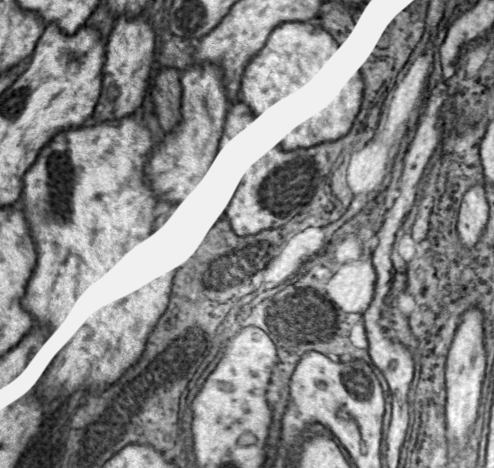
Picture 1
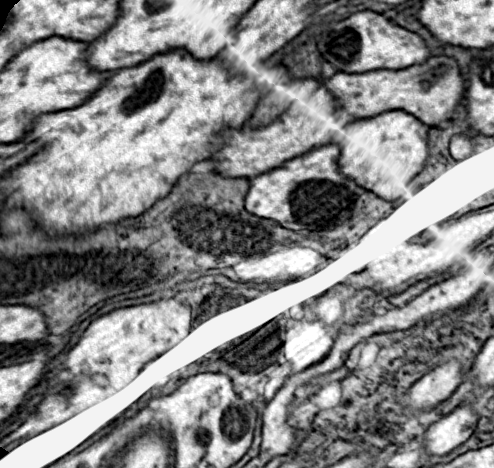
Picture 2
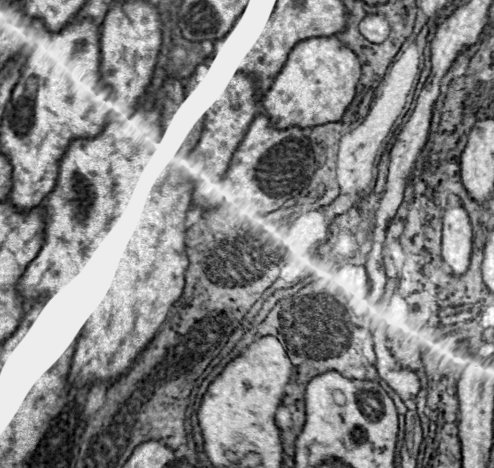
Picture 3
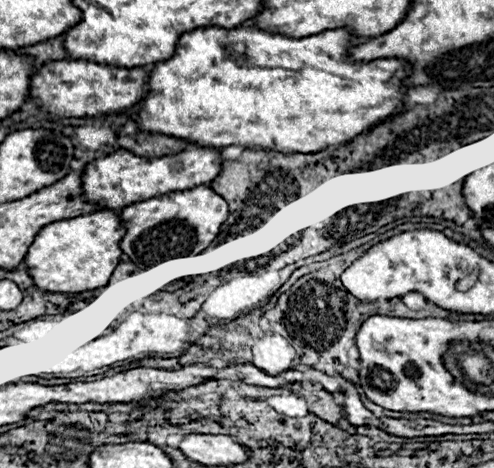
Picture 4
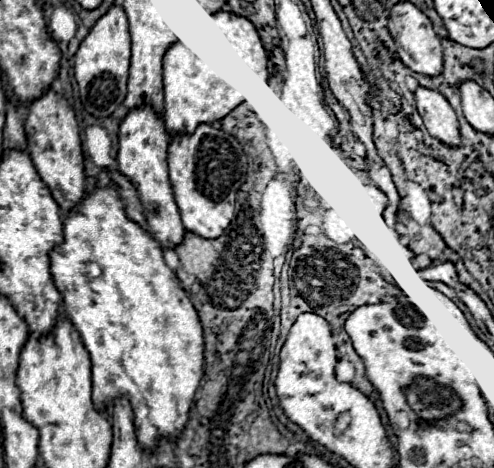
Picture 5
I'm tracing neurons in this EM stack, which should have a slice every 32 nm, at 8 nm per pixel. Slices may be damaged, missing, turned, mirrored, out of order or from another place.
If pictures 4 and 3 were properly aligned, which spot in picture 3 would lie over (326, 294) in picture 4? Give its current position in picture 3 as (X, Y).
(293, 331)

